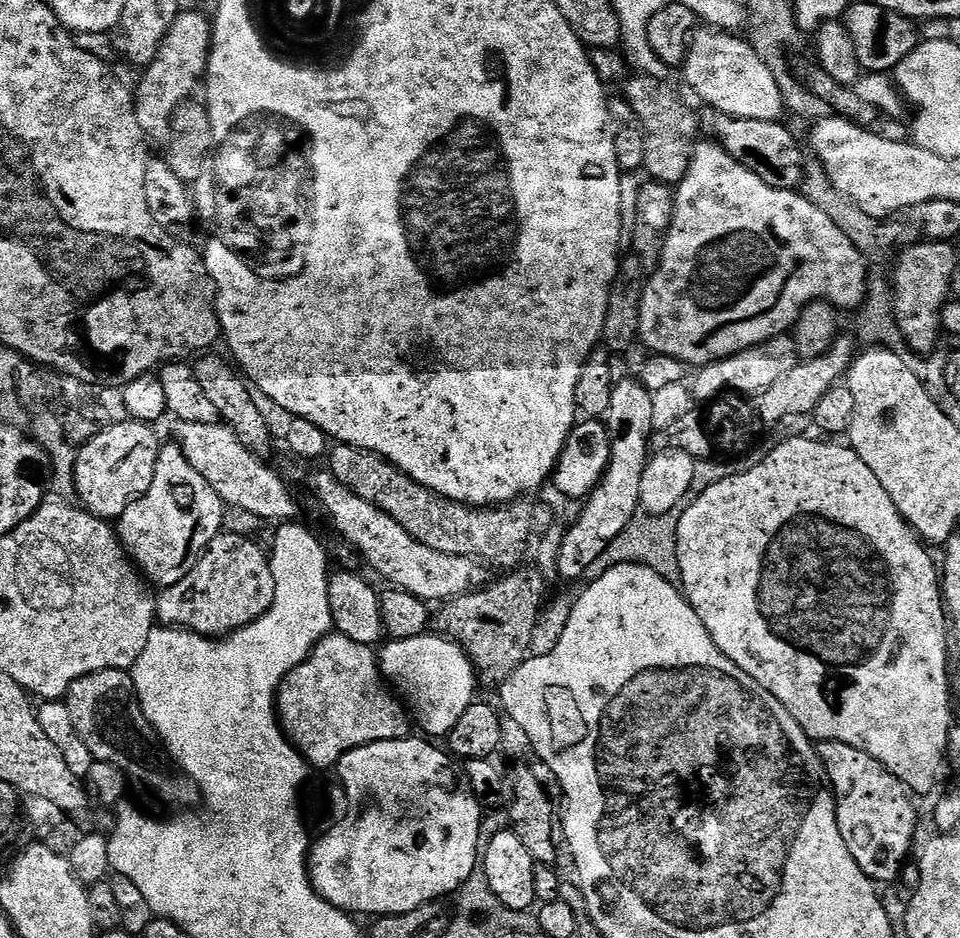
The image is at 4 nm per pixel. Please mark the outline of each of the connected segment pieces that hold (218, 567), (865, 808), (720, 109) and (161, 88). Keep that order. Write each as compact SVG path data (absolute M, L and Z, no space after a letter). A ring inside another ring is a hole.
M221 531L219 536L215 536L208 543L208 547L200 553L180 581L167 585L161 591L164 593L159 593L158 616L165 625L181 626L198 632L201 636L220 638L238 628L243 628L251 620L257 620L270 607L276 587L269 553L265 549L263 552L250 537L228 531Z
M821 740L815 745L815 750L824 765L827 783L836 797L838 830L842 830L842 842L846 842L846 850L850 850L854 862L858 862L858 866L873 882L894 879L912 848L912 839L916 836L916 804L912 801L915 799L904 783L894 778L894 774L890 774L890 770L886 770L873 756L854 746L837 740Z
M723 30L697 31L682 65L684 80L717 113L747 120L779 121L786 109L778 83L749 41L738 37Z
M181 11L177 19L170 26L164 40L160 43L158 54L151 64L143 69L144 77L140 80L140 85L134 88L134 103L136 105L136 117L138 126L142 126L145 137L149 141L169 139L172 131L172 115L179 104L193 95L192 91L196 87L201 87L208 70L208 54L212 51L212 20L204 17L200 12Z

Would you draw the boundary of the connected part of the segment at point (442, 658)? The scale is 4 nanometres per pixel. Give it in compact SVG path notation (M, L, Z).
M423 632L408 639L391 639L381 647L378 659L381 675L401 696L415 723L417 720L426 732L425 735L442 740L460 720L466 700L472 698L470 696L478 682L475 668L464 648L448 636L438 632L430 633Z

